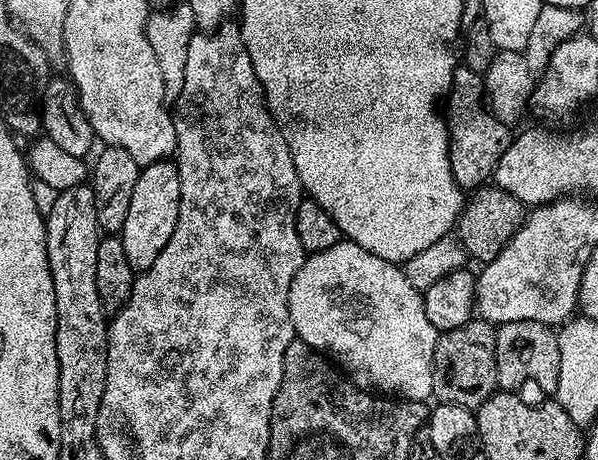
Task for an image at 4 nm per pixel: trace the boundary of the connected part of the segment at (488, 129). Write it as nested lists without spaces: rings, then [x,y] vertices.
[[[459,66],[453,72],[453,83],[447,93],[449,100],[449,116],[447,112],[447,127],[449,129],[449,161],[451,162],[451,174],[455,182],[463,190],[476,190],[488,185],[493,178],[493,171],[499,166],[503,154],[513,142],[514,133],[510,125],[499,122],[495,114],[489,111],[485,95],[485,81],[482,73],[470,68]]]

